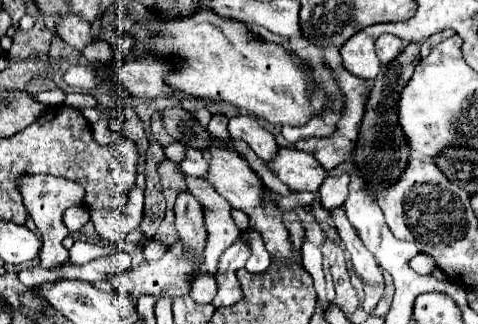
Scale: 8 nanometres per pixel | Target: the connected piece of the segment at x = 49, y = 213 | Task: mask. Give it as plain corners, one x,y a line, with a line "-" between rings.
24,174
24,176
18,176
16,180
18,180
18,192
22,194
24,206
30,214
30,218
34,220
36,228
42,234
40,264
46,266
46,268
54,268
54,266
64,264
68,260
68,250
64,248
62,240
66,238
68,230
62,224
62,214
70,206
84,204
84,194
86,194
84,188
74,180
68,180
68,178
62,178
62,176
50,176
50,174
28,174
28,176

